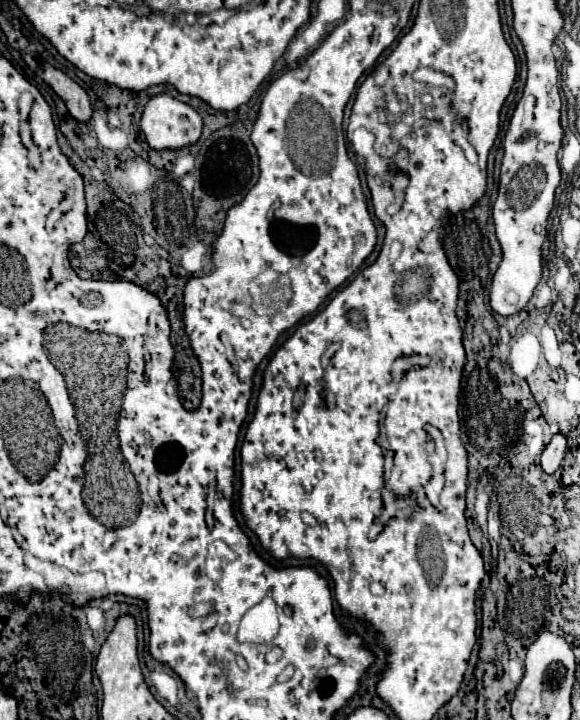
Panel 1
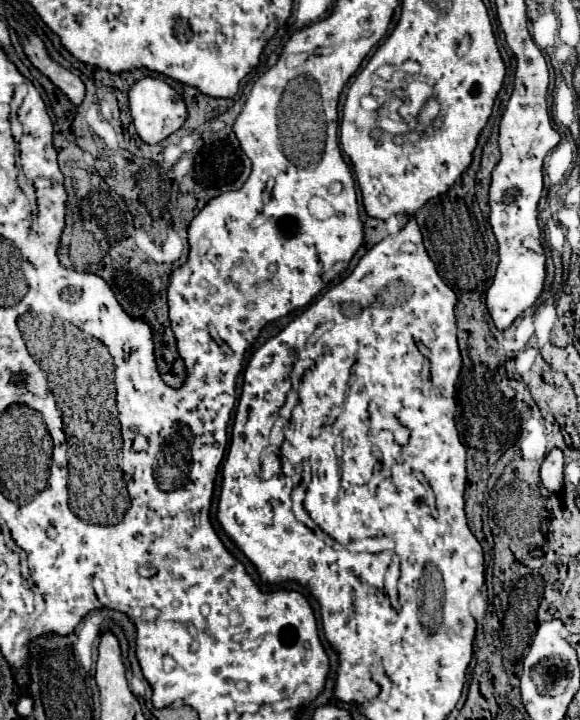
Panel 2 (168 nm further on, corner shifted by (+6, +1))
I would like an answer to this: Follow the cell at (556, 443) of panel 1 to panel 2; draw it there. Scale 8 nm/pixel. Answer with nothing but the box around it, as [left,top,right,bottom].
[540,449,564,493]

